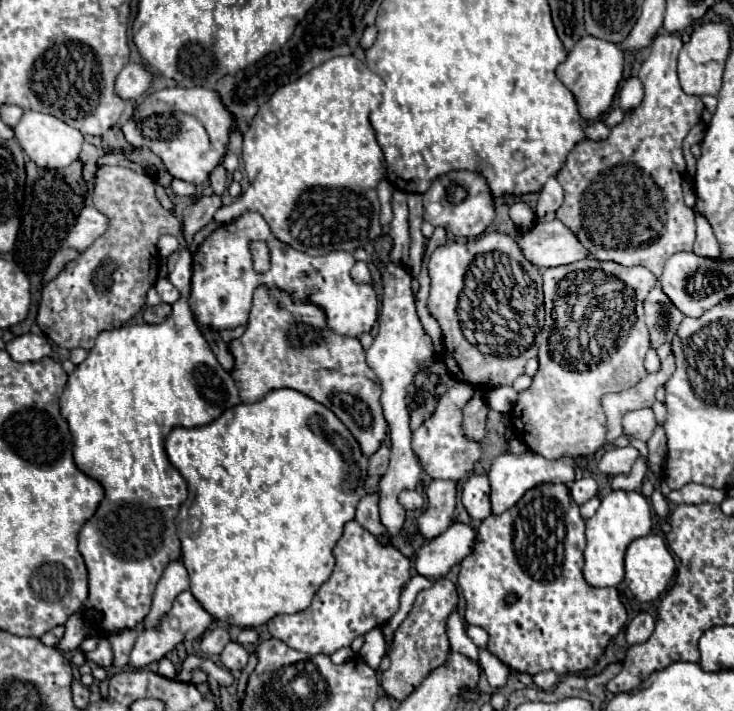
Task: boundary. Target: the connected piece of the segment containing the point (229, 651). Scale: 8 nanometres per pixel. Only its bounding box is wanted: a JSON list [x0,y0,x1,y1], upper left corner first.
[221,643,249,671]

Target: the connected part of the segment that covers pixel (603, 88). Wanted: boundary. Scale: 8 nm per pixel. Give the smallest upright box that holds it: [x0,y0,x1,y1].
[557,35,625,121]

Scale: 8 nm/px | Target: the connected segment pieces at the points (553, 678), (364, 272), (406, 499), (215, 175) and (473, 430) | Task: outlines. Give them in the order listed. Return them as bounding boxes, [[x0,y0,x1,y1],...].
[[533,671,559,689],[351,261,371,285],[399,491,425,511],[209,165,225,195],[463,387,489,441]]

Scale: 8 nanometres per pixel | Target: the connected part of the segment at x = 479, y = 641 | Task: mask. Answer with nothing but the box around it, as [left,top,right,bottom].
[467,627,487,647]

